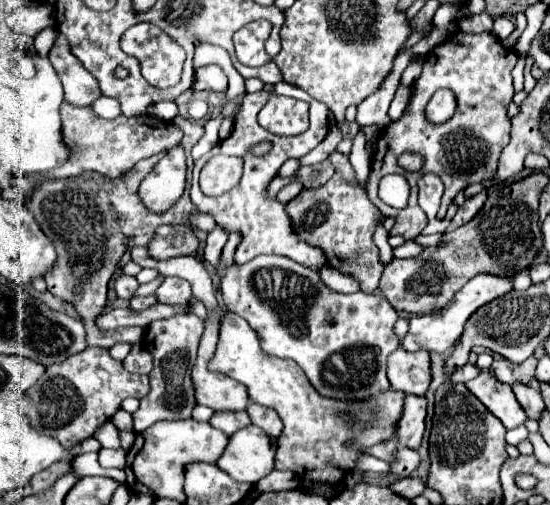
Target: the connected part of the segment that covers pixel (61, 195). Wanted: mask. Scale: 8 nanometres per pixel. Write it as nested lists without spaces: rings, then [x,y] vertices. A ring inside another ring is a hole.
[[[161,152],[147,160],[141,160],[121,178],[115,180],[105,178],[103,174],[97,172],[83,172],[81,176],[75,178],[39,180],[29,192],[29,198],[25,202],[27,210],[37,218],[37,224],[43,228],[43,232],[47,232],[47,236],[55,244],[55,250],[59,252],[55,272],[49,272],[45,276],[47,290],[53,296],[75,306],[87,328],[89,346],[111,348],[115,342],[123,342],[127,338],[123,334],[109,336],[101,332],[95,326],[95,318],[107,304],[107,282],[111,280],[121,256],[129,250],[129,246],[147,244],[161,224],[189,224],[191,216],[199,214],[197,206],[189,198],[189,186],[185,190],[185,196],[169,210],[169,214],[153,214],[139,200],[137,188],[141,180],[153,170],[153,166],[165,154],[167,152]],[[77,264],[87,266],[87,274],[81,278],[73,270]]]

